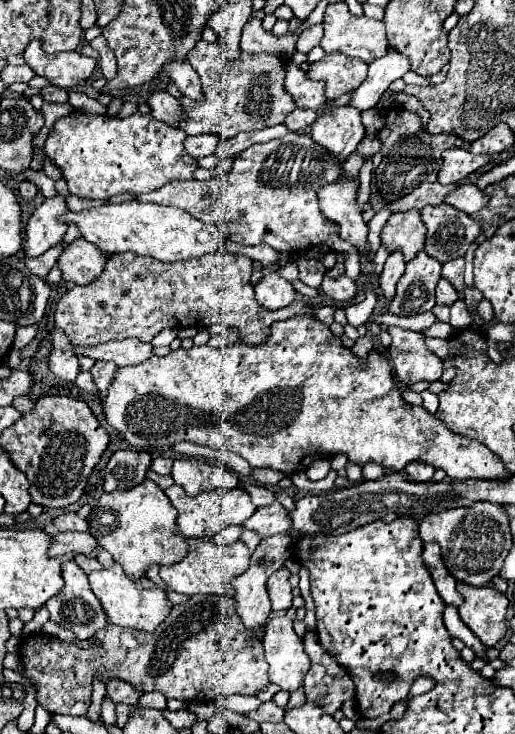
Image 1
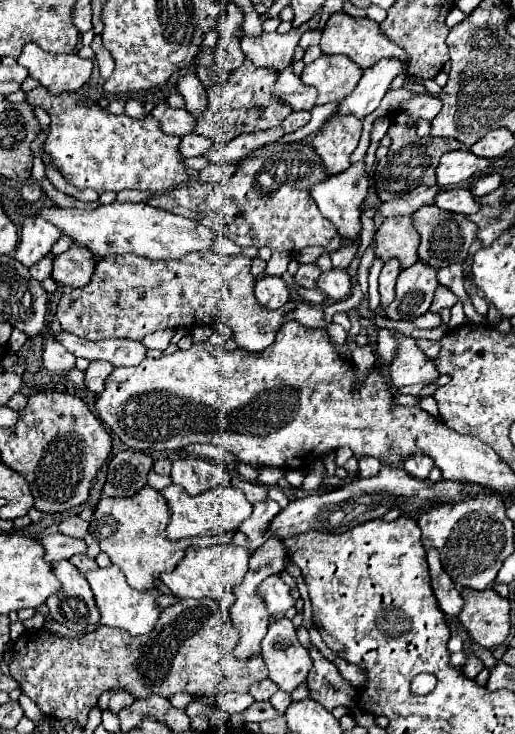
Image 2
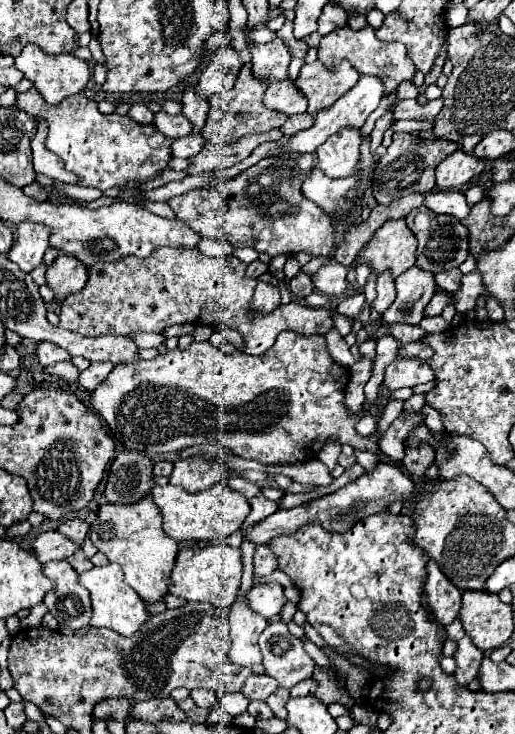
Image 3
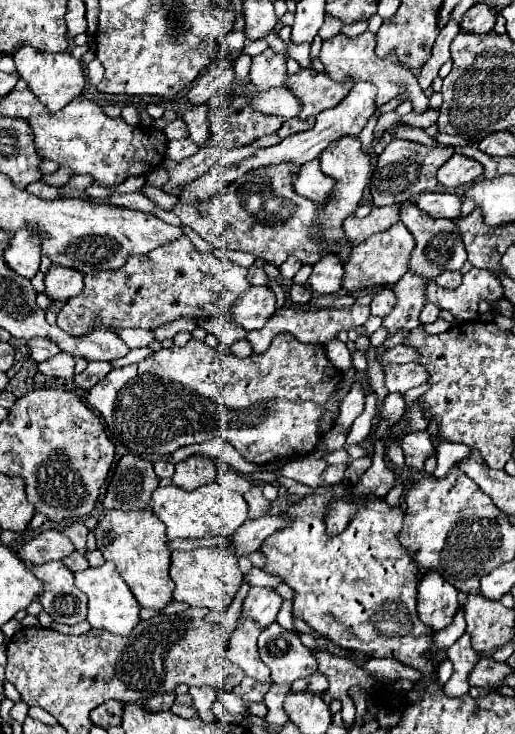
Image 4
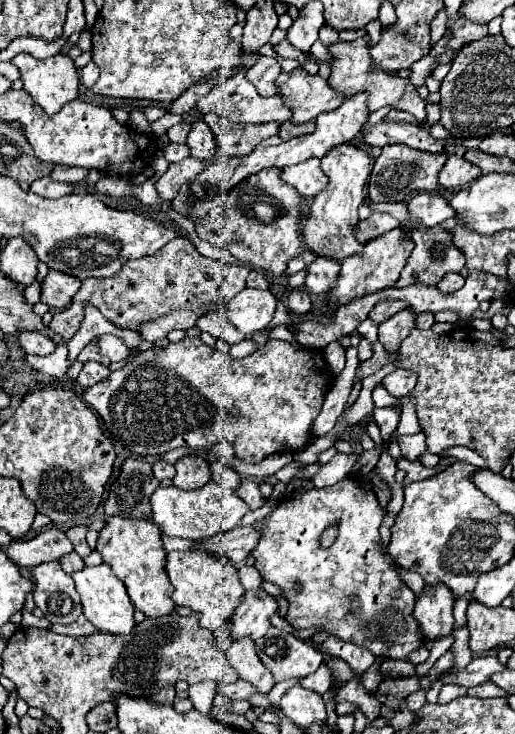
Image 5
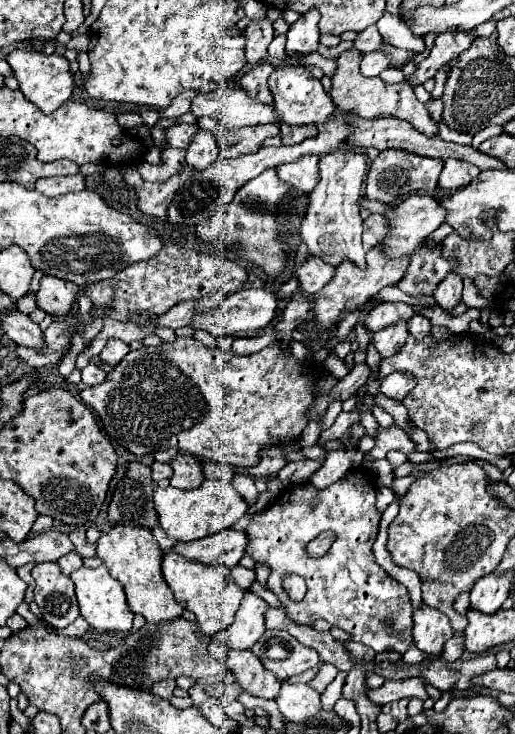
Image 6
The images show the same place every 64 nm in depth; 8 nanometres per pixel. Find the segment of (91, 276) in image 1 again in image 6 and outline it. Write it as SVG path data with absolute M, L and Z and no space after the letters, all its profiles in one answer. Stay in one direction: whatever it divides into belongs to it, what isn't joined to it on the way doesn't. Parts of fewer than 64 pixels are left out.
M46 274L40 280L36 304L38 304L38 308L46 310L46 314L60 318L60 316L66 316L72 310L72 304L76 300L76 292L78 292L76 284Z

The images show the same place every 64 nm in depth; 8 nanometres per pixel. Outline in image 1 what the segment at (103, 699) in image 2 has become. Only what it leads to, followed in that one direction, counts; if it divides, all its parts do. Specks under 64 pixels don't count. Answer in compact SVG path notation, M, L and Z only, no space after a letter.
M106 678L106 694L114 700L114 702L122 702L122 704L130 704L136 706L140 696L144 692L136 690L130 682L120 680L120 678Z

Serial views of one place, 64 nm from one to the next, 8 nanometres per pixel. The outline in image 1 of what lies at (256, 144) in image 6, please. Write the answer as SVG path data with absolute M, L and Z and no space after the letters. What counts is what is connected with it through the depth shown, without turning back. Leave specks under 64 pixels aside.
M200 40L186 58L202 80L202 100L180 98L180 122L178 128L188 136L214 132L222 140L236 136L238 132L262 130L284 122L286 114L296 108L292 96L284 88L286 60L276 54L248 54L240 52L236 60L224 60L218 42Z

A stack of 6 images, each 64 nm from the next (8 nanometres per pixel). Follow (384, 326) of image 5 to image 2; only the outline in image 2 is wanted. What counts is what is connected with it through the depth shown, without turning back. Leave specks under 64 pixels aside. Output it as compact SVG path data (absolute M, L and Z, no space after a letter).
M418 260L414 266L400 272L396 282L396 298L386 306L390 320L414 320L430 310L434 290L438 286L436 268Z

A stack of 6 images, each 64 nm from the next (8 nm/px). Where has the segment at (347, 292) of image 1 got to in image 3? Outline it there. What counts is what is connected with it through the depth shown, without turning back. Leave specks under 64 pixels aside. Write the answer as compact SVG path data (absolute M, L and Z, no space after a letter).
M330 260L326 266L322 266L312 278L314 278L316 290L326 296L342 296L348 288L346 268L342 264L336 264L334 260Z

